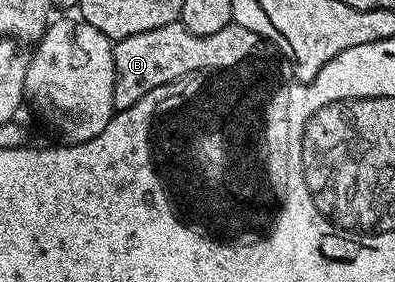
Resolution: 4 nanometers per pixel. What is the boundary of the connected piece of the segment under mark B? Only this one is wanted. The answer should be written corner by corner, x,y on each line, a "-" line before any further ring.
174,22
167,26
159,26
155,30
143,30
143,34
131,34
131,38
123,38
113,44
115,80
114,80
114,106
117,110
135,106
143,94
151,94
155,86
163,86
167,82
175,82
175,78
183,78
183,74
191,74
199,70
219,70
230,68
236,64
242,64
254,55
254,48
259,44
259,37
254,32
247,30
247,26
228,24
223,30
215,34
200,36
191,34
180,22

